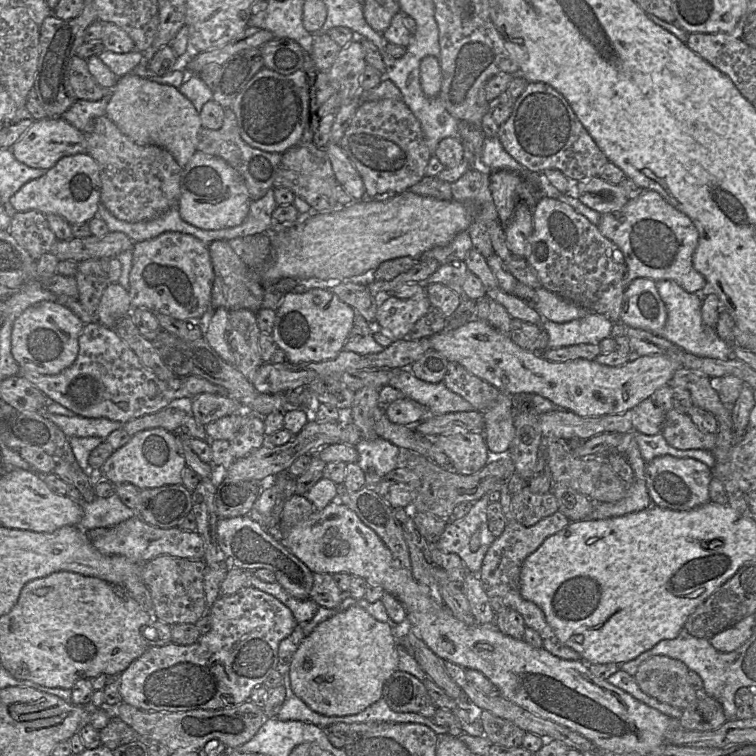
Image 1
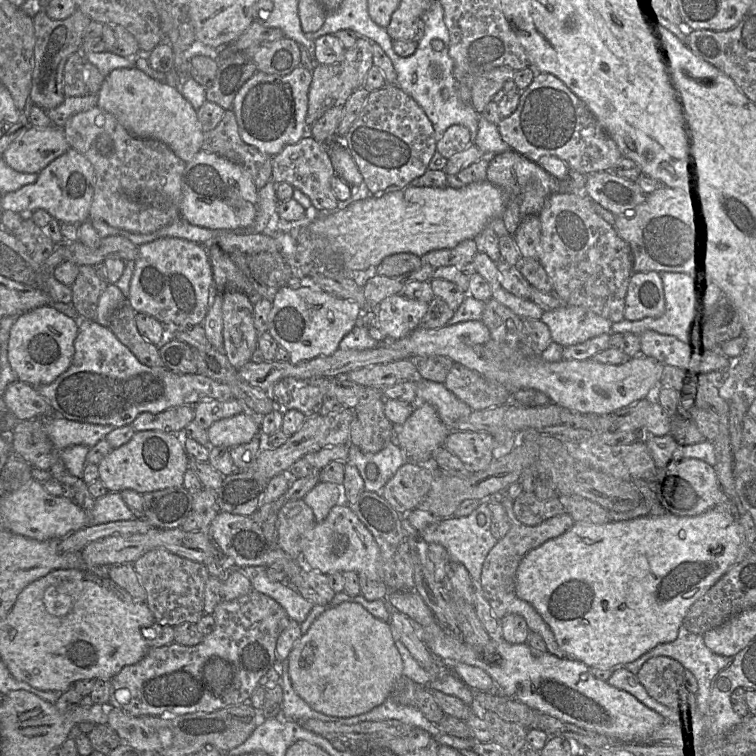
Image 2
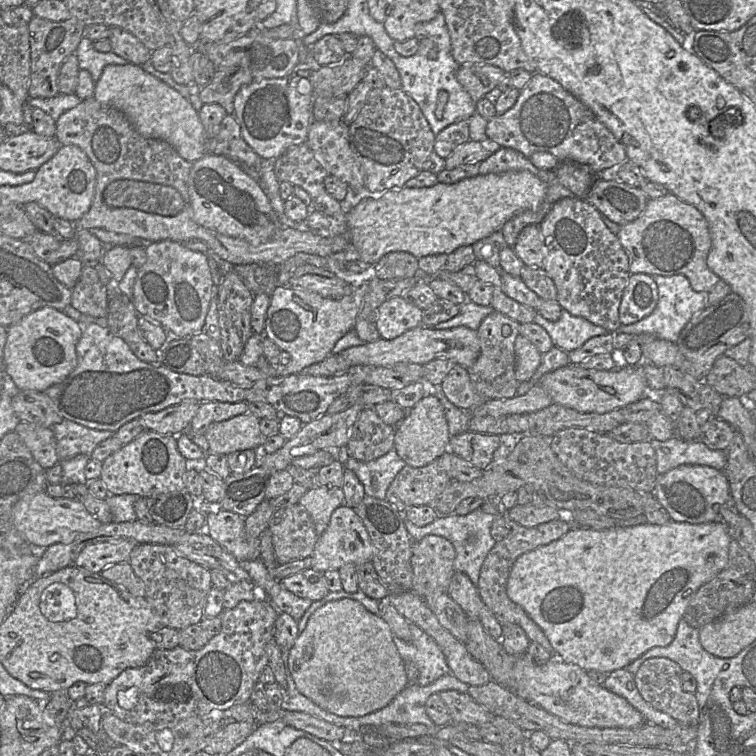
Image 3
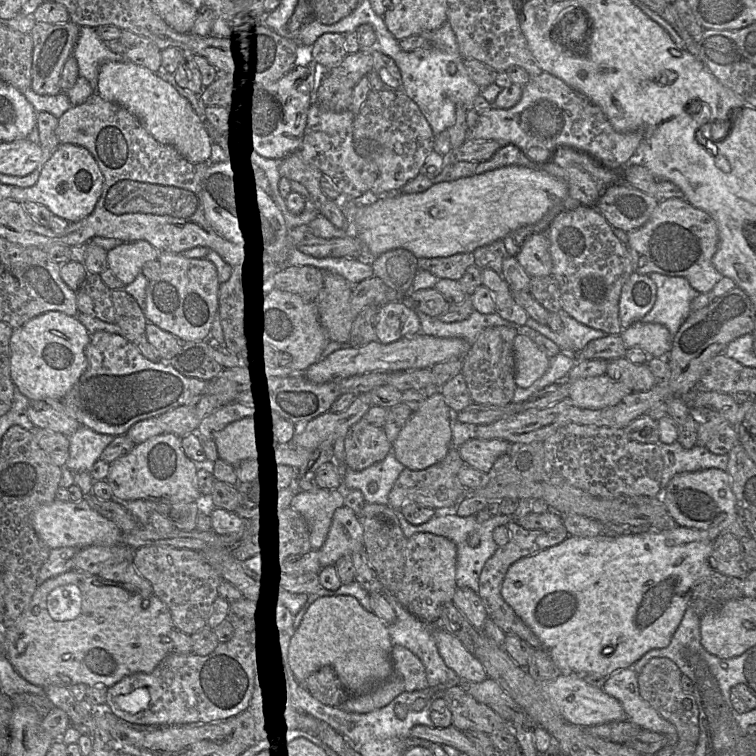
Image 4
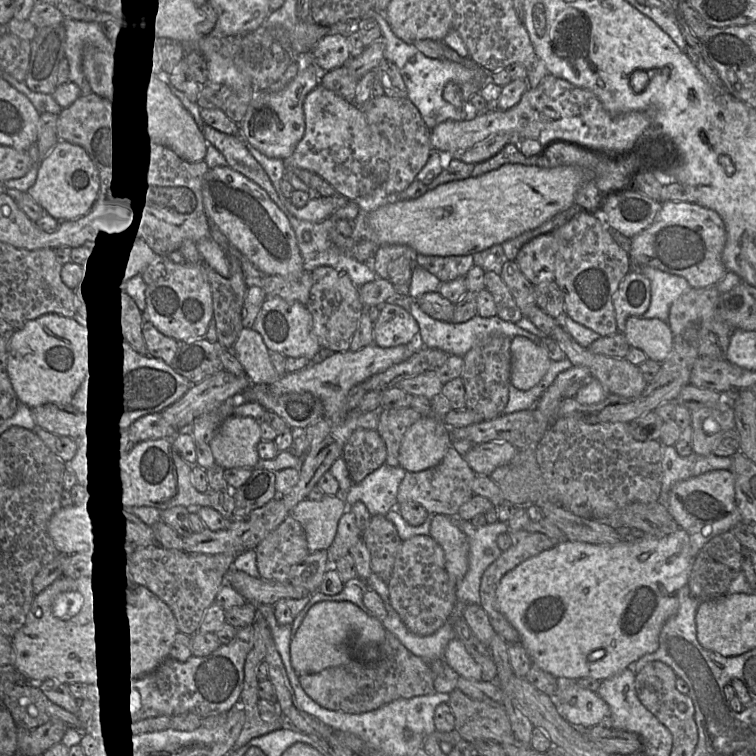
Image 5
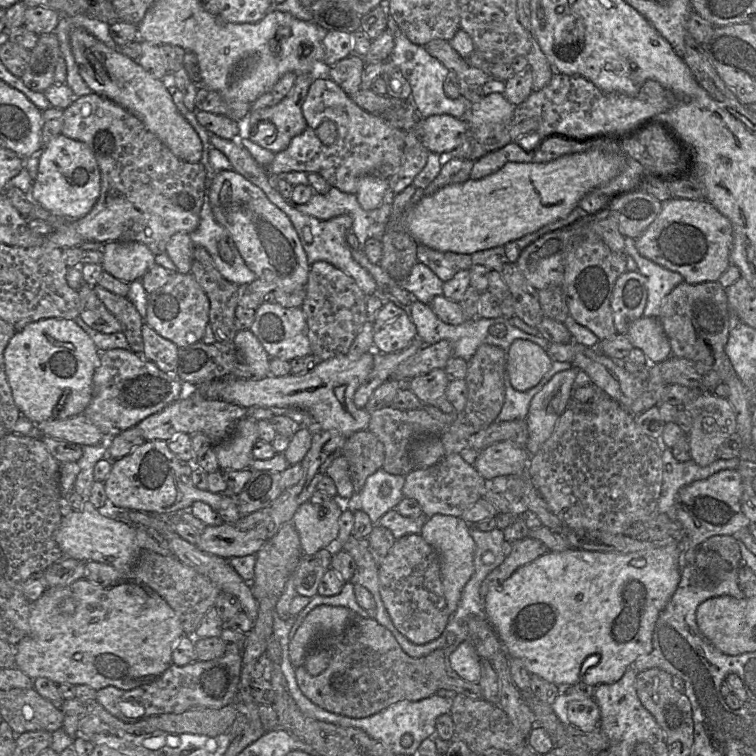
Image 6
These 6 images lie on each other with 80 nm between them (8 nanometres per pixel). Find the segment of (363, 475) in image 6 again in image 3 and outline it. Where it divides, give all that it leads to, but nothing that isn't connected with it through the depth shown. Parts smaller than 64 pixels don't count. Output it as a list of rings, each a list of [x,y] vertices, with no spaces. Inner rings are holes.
[[[364,408],[352,426],[346,445],[349,457],[369,462],[394,447],[396,427],[385,424],[374,408]]]

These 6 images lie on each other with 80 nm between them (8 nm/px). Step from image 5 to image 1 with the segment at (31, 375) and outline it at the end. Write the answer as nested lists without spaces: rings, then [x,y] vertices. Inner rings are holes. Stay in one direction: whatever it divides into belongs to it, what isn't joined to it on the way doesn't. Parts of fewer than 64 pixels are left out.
[[[43,301],[27,308],[16,318],[11,331],[11,355],[19,368],[39,375],[52,375],[71,363],[78,352],[78,335],[82,323],[68,310]]]

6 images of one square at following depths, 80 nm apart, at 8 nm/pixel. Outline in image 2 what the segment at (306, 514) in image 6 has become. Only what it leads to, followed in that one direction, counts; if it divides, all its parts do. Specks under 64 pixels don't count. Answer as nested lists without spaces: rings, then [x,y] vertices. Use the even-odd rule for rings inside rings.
[[[319,481],[302,499],[313,510],[316,522],[320,523],[343,500],[342,486]]]

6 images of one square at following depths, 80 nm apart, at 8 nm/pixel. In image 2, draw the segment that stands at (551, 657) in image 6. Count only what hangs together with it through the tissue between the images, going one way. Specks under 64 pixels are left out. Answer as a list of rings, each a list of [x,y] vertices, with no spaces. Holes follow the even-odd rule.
[[[715,508],[697,516],[678,516],[666,512],[660,516],[646,515],[624,521],[609,521],[605,524],[575,522],[568,531],[546,541],[522,558],[516,572],[515,593],[518,598],[528,602],[541,615],[567,658],[581,661],[589,667],[610,669],[616,665],[625,665],[637,660],[659,644],[675,641],[691,605],[704,595],[731,566],[739,562],[749,550],[743,530],[733,516],[719,512]]]

